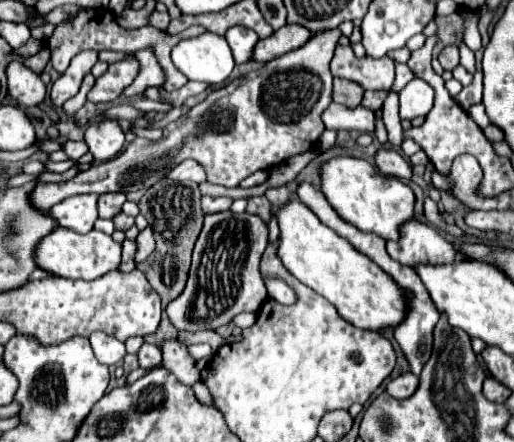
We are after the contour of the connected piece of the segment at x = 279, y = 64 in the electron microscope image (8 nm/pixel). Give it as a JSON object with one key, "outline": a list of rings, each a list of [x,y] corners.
{"outline":[[[338,29],[322,31],[300,49],[272,59],[260,69],[212,91],[184,117],[166,125],[164,137],[156,143],[136,137],[120,155],[100,165],[92,163],[70,181],[38,183],[32,193],[32,203],[38,209],[48,211],[70,195],[148,189],[164,177],[164,171],[184,159],[198,161],[210,183],[238,187],[240,181],[254,171],[280,165],[294,155],[306,153],[318,143],[318,137],[324,131],[322,113],[332,103],[332,75],[328,63],[338,37]]]}

